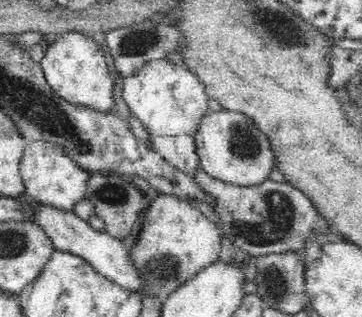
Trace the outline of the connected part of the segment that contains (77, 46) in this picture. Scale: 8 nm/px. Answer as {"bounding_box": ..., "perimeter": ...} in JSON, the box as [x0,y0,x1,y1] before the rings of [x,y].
{"bounding_box":[41,33,116,116],"perimeter":[[[66,33],[64,36],[52,36],[52,43],[48,45],[44,58],[41,61],[41,68],[43,69],[46,81],[54,90],[58,97],[61,97],[67,103],[74,105],[81,105],[88,109],[94,109],[94,112],[108,116],[116,112],[114,102],[114,81],[110,77],[110,67],[106,63],[105,53],[99,45],[93,41],[91,33]]]}

